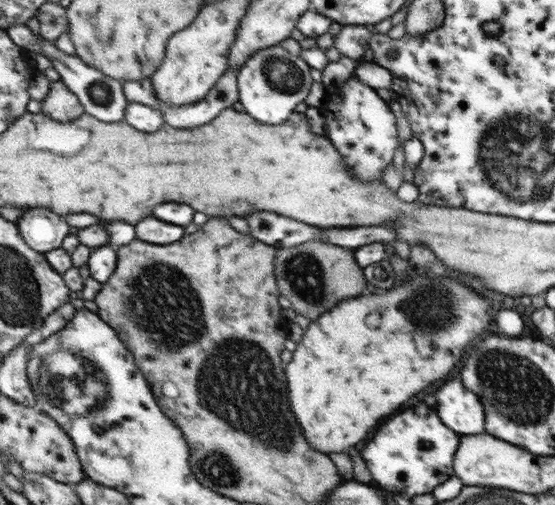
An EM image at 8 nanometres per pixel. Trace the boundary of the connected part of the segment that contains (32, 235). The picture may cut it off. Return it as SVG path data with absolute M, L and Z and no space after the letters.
M48 208L28 209L16 224L31 248L45 254L62 248L64 238L70 235L68 222Z

